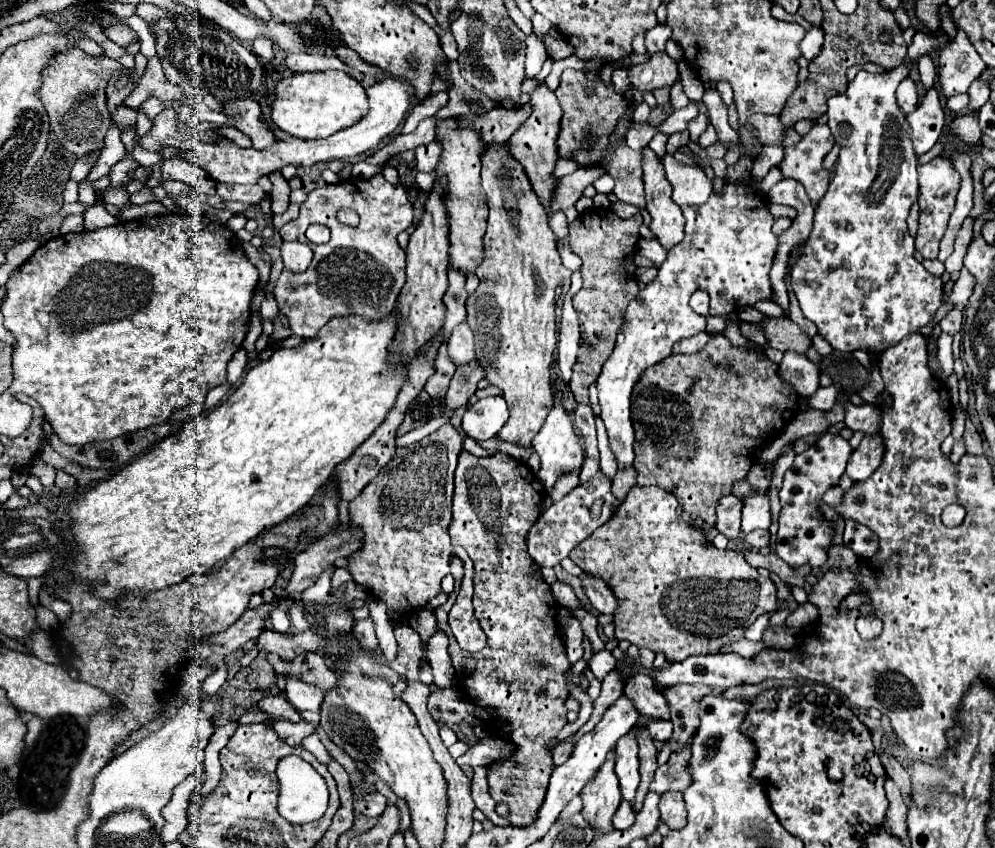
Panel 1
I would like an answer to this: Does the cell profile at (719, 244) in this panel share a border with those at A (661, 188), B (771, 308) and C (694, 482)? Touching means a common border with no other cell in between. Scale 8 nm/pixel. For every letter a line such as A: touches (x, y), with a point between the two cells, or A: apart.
A: touches (684, 228)
B: touches (761, 300)
C: touches (631, 406)

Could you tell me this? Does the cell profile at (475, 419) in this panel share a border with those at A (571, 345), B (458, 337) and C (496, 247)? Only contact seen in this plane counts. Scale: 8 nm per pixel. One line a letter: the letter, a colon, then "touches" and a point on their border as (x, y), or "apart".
A: apart
B: apart
C: touches (508, 415)

